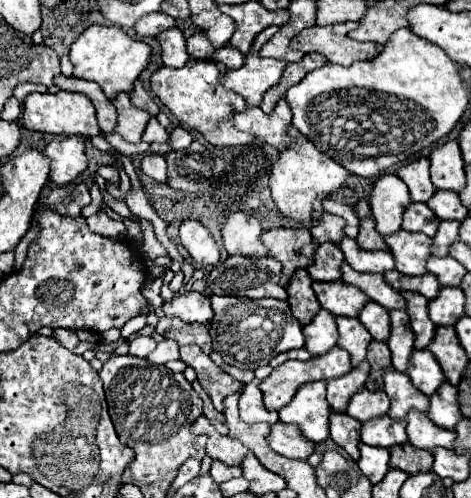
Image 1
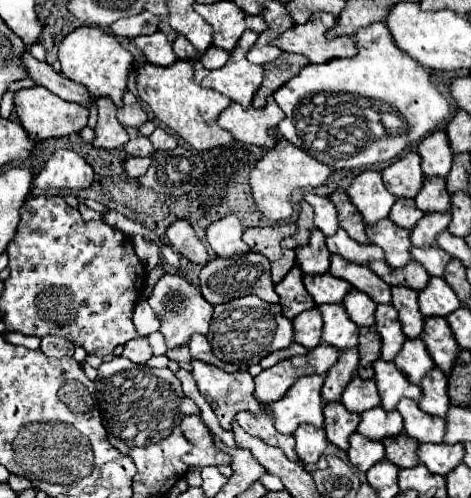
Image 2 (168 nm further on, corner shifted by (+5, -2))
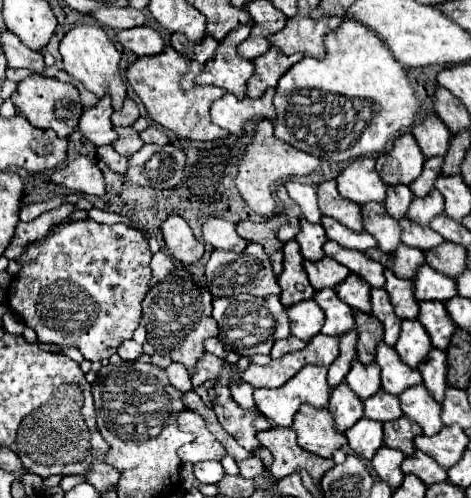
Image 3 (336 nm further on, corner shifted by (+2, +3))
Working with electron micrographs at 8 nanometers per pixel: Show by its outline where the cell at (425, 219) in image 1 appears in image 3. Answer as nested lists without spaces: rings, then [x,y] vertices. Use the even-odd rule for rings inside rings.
[[[396,184],[396,186],[388,186],[388,192],[386,192],[386,198],[384,198],[384,206],[386,206],[386,212],[400,220],[402,216],[406,216],[408,212],[408,206],[410,206],[410,200],[414,198],[414,194],[410,192],[408,186],[404,184]]]

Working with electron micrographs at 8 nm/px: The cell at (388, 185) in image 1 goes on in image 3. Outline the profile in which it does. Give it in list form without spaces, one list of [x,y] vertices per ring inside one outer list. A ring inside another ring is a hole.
[[[374,158],[354,160],[340,172],[336,182],[340,196],[356,204],[382,202],[386,196],[386,184],[380,180],[374,168]]]

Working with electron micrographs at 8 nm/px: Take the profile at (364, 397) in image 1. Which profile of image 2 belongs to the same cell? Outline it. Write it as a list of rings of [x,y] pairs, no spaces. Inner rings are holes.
[[[353,377],[351,383],[347,385],[347,389],[343,391],[343,397],[341,397],[341,403],[361,415],[363,411],[369,411],[373,407],[379,407],[381,405],[381,397],[377,393],[377,387],[375,387],[375,381],[373,379],[359,379],[359,377]]]

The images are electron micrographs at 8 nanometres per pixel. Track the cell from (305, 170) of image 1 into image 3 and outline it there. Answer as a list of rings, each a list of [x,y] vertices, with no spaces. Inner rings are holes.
[[[260,120],[256,124],[252,142],[248,144],[248,148],[246,148],[246,152],[242,156],[242,162],[238,166],[238,176],[236,176],[234,184],[236,184],[242,200],[246,202],[246,206],[250,210],[254,210],[260,216],[272,216],[274,210],[276,210],[274,200],[270,196],[272,194],[272,190],[270,190],[272,184],[276,184],[282,178],[290,178],[290,176],[306,176],[318,164],[320,164],[320,160],[316,156],[300,152],[300,150],[292,148],[290,144],[286,144],[282,140],[276,140],[272,122],[270,120]]]

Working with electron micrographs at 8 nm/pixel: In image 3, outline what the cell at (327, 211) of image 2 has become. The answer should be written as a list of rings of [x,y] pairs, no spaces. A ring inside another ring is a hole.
[[[286,182],[284,184],[290,198],[300,206],[302,210],[302,216],[308,220],[308,222],[320,222],[322,218],[322,212],[318,210],[318,202],[316,202],[316,188],[310,186],[310,184],[302,184],[302,182]]]

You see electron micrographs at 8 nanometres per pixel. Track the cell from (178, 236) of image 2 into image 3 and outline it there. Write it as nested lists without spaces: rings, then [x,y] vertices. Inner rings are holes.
[[[168,216],[162,226],[160,232],[164,236],[164,244],[166,244],[166,252],[182,262],[182,264],[196,264],[202,254],[204,254],[204,244],[198,242],[190,230],[190,226],[186,224],[184,218],[180,216]]]

